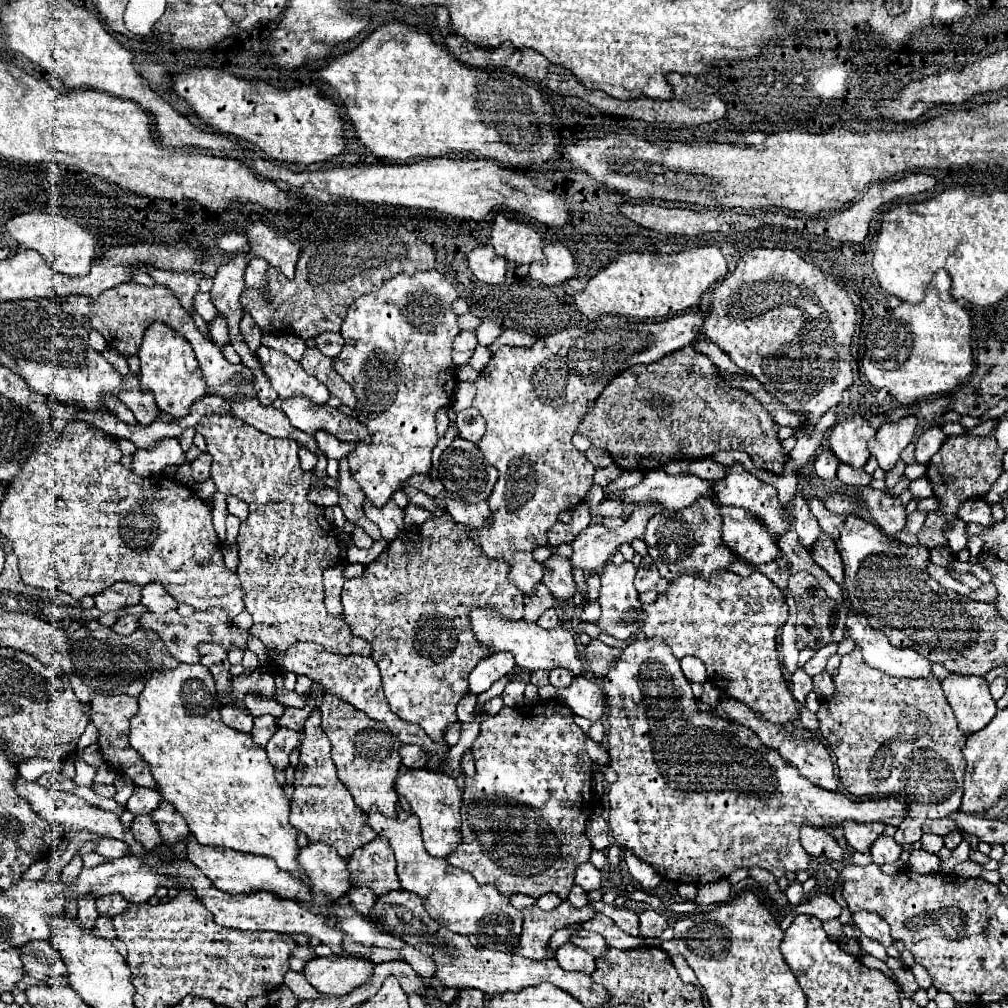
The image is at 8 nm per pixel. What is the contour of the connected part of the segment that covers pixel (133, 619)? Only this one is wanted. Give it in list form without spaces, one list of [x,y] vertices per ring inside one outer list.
[[[126,614],[126,616],[122,616],[114,626],[112,626],[112,630],[116,632],[116,634],[122,634],[122,636],[126,636],[126,634],[132,634],[136,628],[138,628],[138,614]]]

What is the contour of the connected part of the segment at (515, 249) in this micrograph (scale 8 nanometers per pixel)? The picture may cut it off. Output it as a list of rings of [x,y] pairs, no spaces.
[[[500,214],[494,220],[490,242],[496,250],[498,256],[504,256],[506,260],[514,264],[532,264],[532,262],[542,262],[542,238],[540,234],[516,220],[506,218]]]

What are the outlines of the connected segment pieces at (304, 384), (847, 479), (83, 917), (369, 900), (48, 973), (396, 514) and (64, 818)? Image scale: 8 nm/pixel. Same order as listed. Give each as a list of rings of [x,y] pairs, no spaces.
[[[260,346],[256,350],[256,358],[260,360],[262,370],[268,374],[272,388],[278,392],[280,400],[292,398],[294,394],[304,394],[316,406],[324,406],[328,402],[328,388],[314,376],[310,376],[298,362],[294,362],[284,352]]]
[[[840,463],[837,474],[837,479],[848,486],[868,486],[872,482],[872,476],[866,474],[864,470],[854,470],[848,464]]]
[[[92,896],[80,898],[80,900],[78,900],[78,916],[76,916],[76,920],[80,922],[82,930],[92,930],[96,918],[98,918],[98,912],[96,912],[96,900],[94,900]]]
[[[356,886],[346,892],[346,898],[350,900],[350,906],[354,910],[358,910],[360,914],[368,914],[368,910],[372,908],[372,904],[376,902],[376,896],[372,894],[372,890],[368,890],[368,888],[356,888]]]
[[[50,940],[28,942],[20,948],[20,952],[24,962],[24,972],[28,976],[34,976],[50,986],[58,986],[56,978],[66,972],[66,966]]]
[[[392,500],[382,508],[376,508],[374,504],[364,502],[364,512],[374,524],[380,526],[382,536],[386,540],[394,540],[404,528],[404,510],[396,506]]]
[[[22,778],[16,780],[16,790],[20,792],[22,798],[26,798],[32,806],[34,812],[38,812],[38,816],[42,816],[44,820],[52,822],[52,824],[60,824],[64,826],[66,830],[90,830],[94,834],[104,834],[104,836],[110,836],[110,838],[116,838],[116,840],[124,840],[126,844],[130,844],[130,854],[132,856],[142,856],[142,854],[148,854],[148,850],[144,850],[132,836],[130,830],[124,830],[122,824],[120,824],[120,816],[116,814],[110,814],[110,812],[104,812],[92,804],[88,804],[86,800],[82,798],[76,798],[74,794],[66,794],[66,792],[58,792],[58,790],[48,790],[44,786],[40,786],[38,782],[26,782]]]

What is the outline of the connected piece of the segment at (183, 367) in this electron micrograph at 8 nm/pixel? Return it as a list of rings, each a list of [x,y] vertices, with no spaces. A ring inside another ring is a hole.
[[[152,324],[144,342],[138,350],[140,358],[140,388],[154,394],[154,402],[160,412],[170,414],[172,418],[184,418],[190,414],[190,406],[206,394],[206,386],[200,386],[200,366],[192,352],[192,346],[176,330],[166,324]]]

